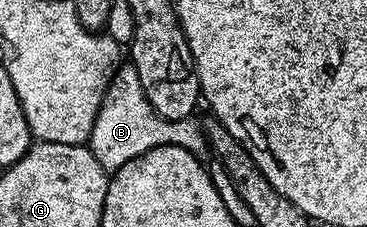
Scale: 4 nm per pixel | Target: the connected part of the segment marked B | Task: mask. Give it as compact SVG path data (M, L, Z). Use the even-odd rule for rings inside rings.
M120 65L116 67L115 75L105 89L105 97L101 101L97 121L93 121L87 146L108 173L116 171L149 149L162 148L167 144L187 149L203 161L208 158L209 144L202 126L195 122L194 118L166 119L158 115L153 105L149 105L145 89L141 89L141 77L137 77L137 69L130 65Z

